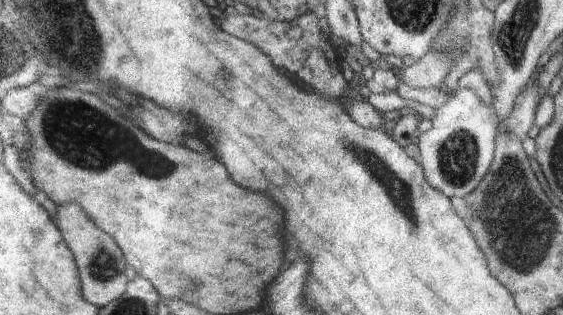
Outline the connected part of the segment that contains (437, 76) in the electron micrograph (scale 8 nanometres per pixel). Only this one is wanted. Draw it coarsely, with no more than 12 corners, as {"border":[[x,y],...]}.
{"border":[[428,51],[399,70],[412,88],[440,89],[450,68],[446,53]]}

